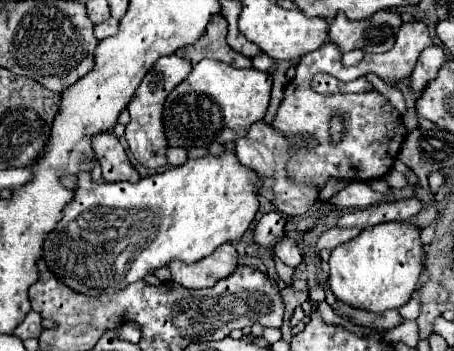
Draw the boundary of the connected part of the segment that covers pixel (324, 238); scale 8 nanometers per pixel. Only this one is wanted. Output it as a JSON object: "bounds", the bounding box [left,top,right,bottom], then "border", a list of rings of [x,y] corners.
{"bounds":[315,228,353,262],"border":[[[331,228],[331,230],[323,232],[321,238],[319,238],[319,242],[317,242],[317,246],[315,246],[315,250],[317,250],[315,262],[319,260],[319,252],[321,252],[323,248],[337,248],[339,244],[345,244],[345,242],[349,242],[349,240],[353,240],[353,238],[351,238],[349,230],[343,230],[343,228]]]}

